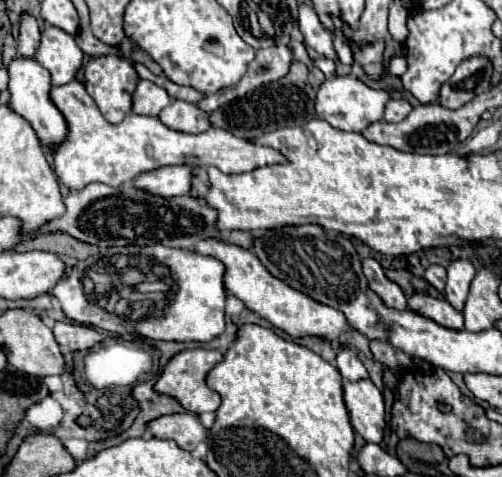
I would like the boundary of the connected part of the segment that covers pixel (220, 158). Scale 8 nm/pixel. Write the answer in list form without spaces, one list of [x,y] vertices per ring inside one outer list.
[[[80,81],[52,87],[50,101],[58,107],[68,125],[66,139],[58,145],[52,145],[52,171],[70,191],[80,191],[94,181],[118,187],[126,181],[132,181],[140,173],[164,165],[214,165],[222,173],[244,173],[272,163],[286,163],[286,157],[282,157],[278,151],[238,139],[218,127],[210,127],[198,135],[188,135],[168,129],[158,117],[144,117],[136,113],[130,113],[124,117],[124,121],[112,125],[96,109],[96,103]]]

